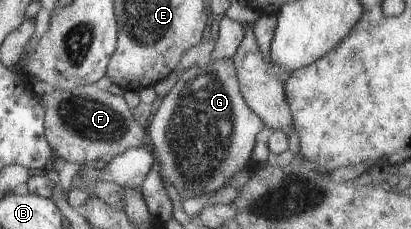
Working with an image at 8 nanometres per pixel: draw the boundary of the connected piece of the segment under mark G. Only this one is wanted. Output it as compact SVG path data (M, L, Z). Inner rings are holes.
M232 59L209 61L201 68L191 66L178 74L177 81L158 104L147 130L151 139L152 154L159 166L158 174L177 192L201 196L213 194L228 186L229 180L242 168L249 166L250 154L255 144L255 134L263 128L262 120L255 116L240 93Z

